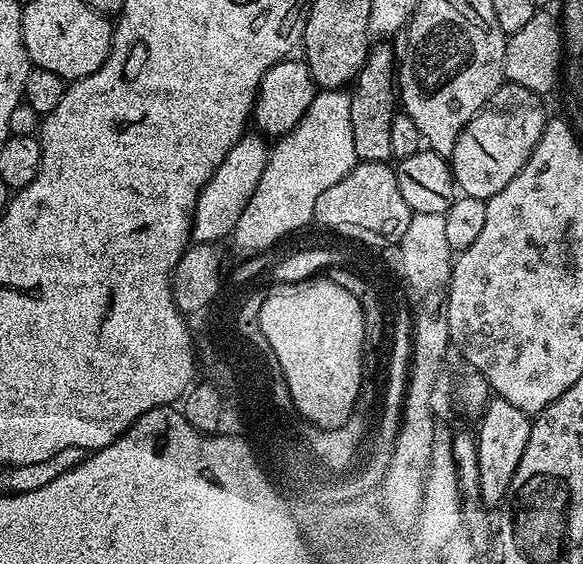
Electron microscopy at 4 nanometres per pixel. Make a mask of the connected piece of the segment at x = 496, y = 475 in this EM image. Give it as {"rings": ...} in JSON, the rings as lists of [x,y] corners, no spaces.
{"rings":[[[498,398],[488,399],[483,405],[477,431],[477,464],[479,466],[479,499],[484,505],[498,505],[507,499],[509,482],[513,482],[513,474],[517,474],[517,465],[521,463],[521,454],[525,454],[525,446],[529,443],[532,417],[526,412],[517,410],[513,402]]]}

